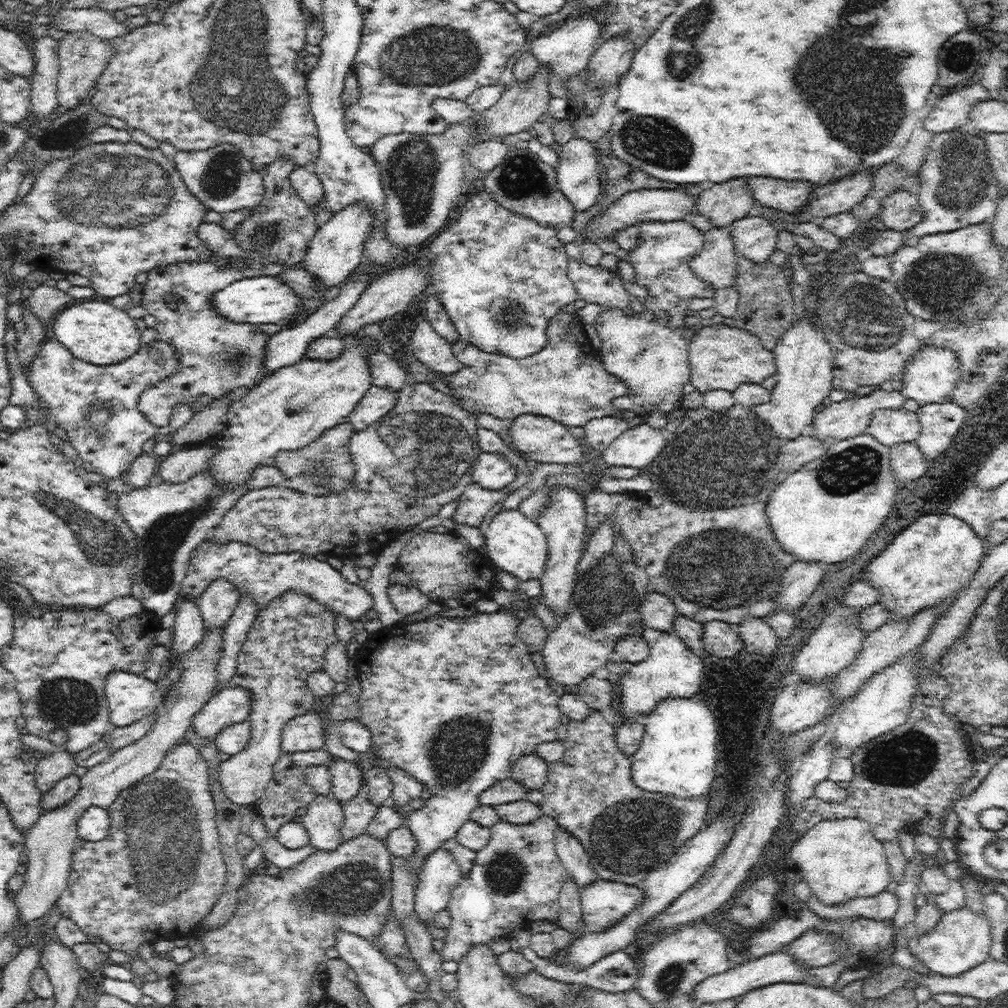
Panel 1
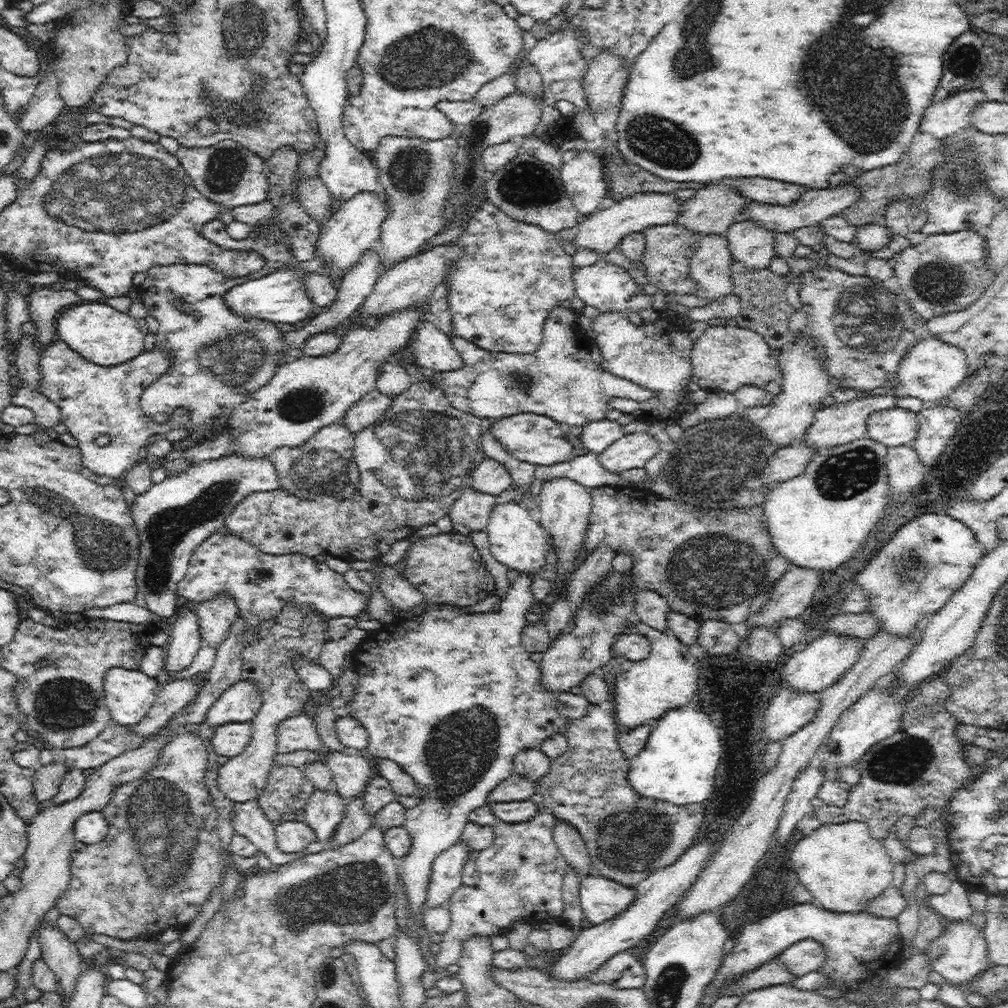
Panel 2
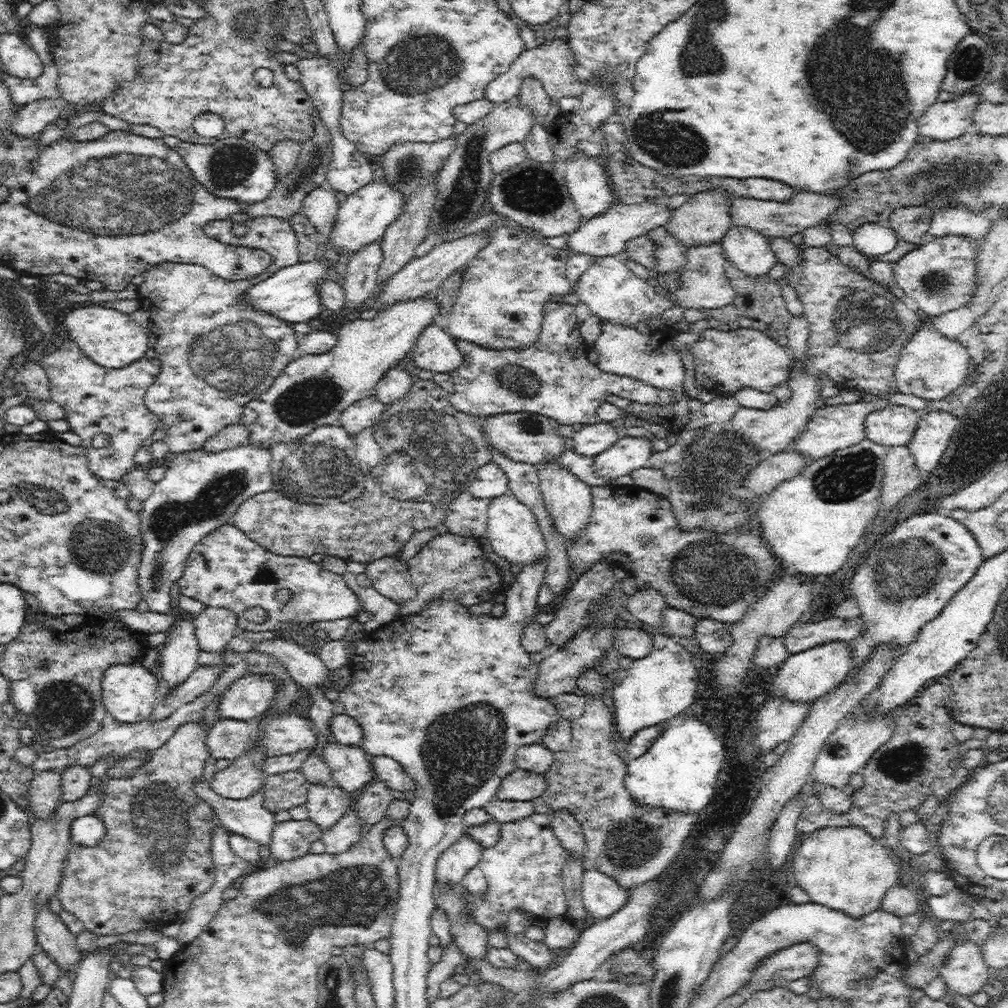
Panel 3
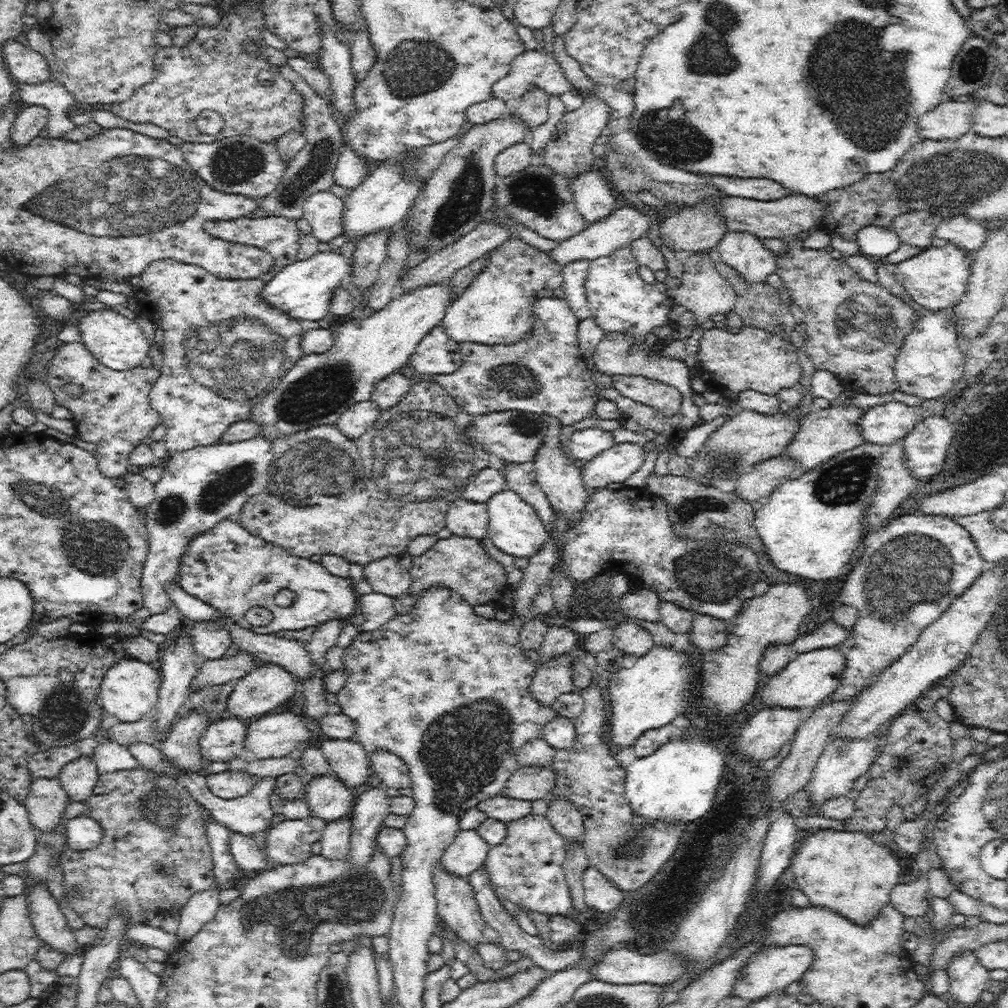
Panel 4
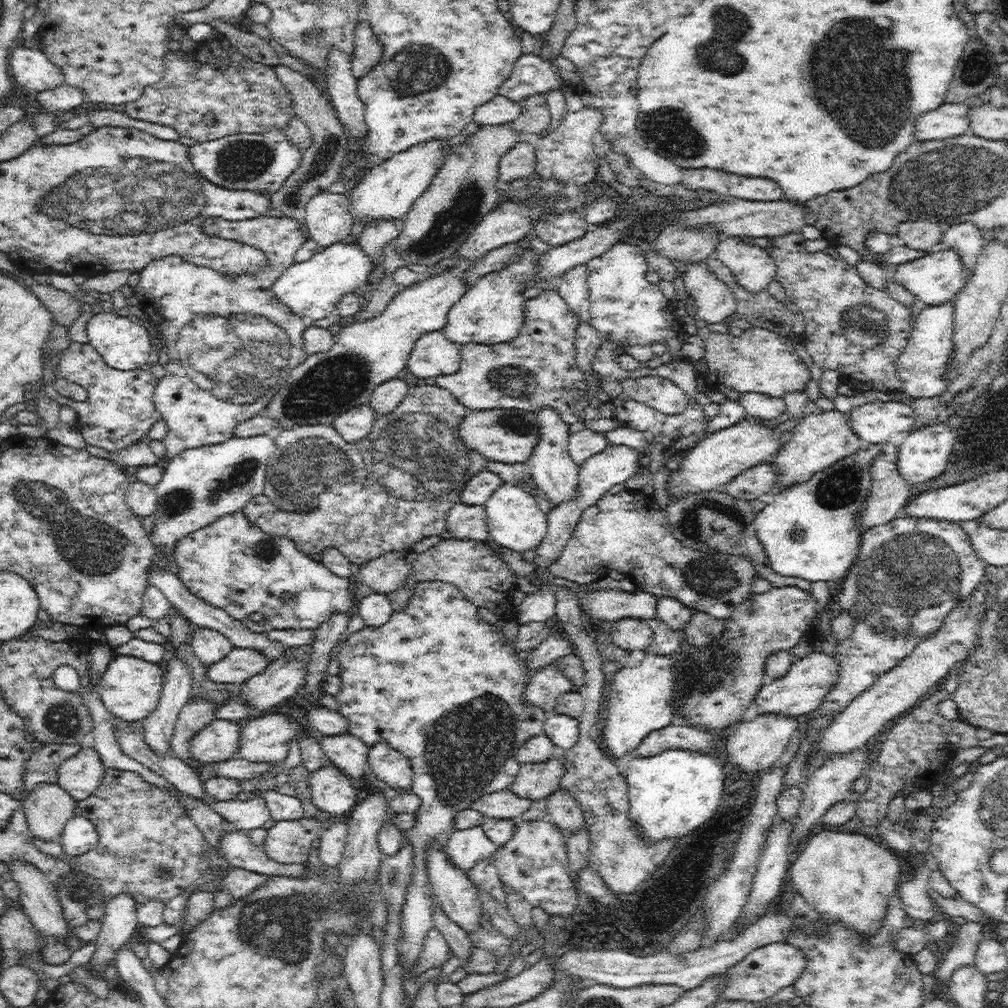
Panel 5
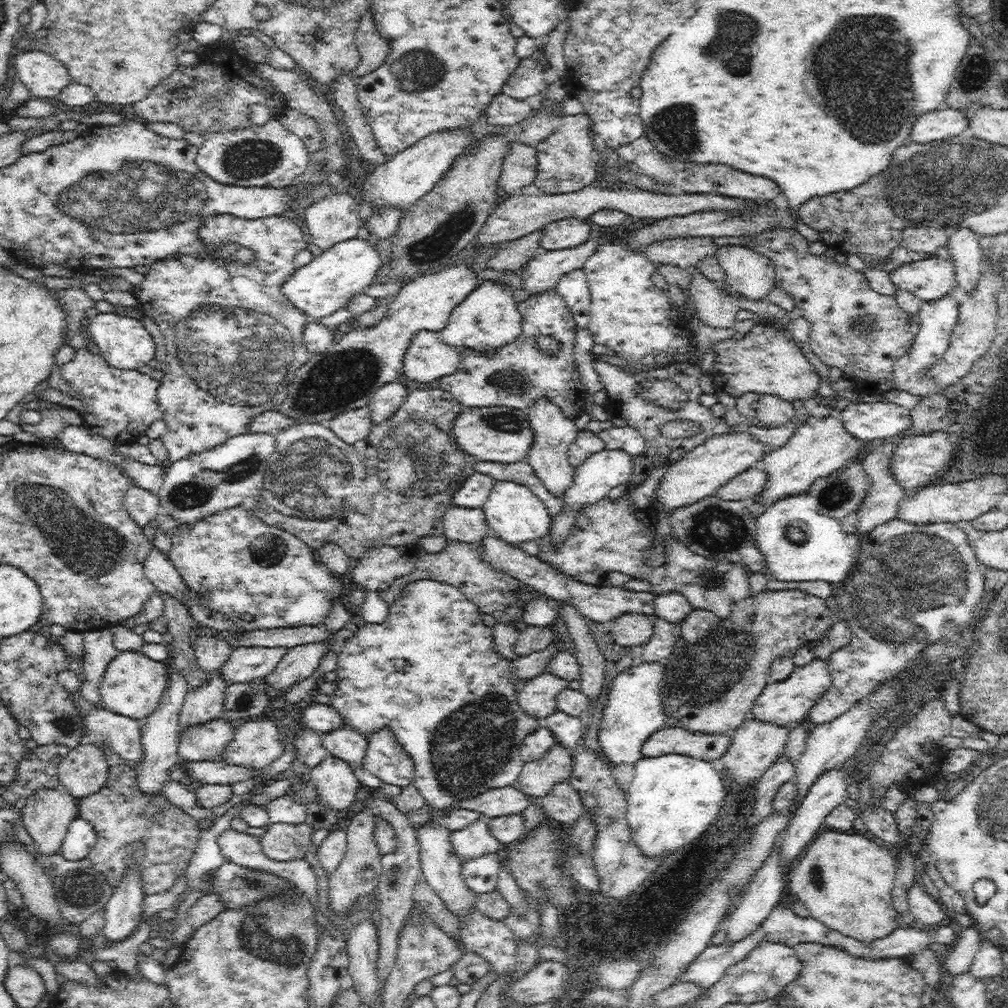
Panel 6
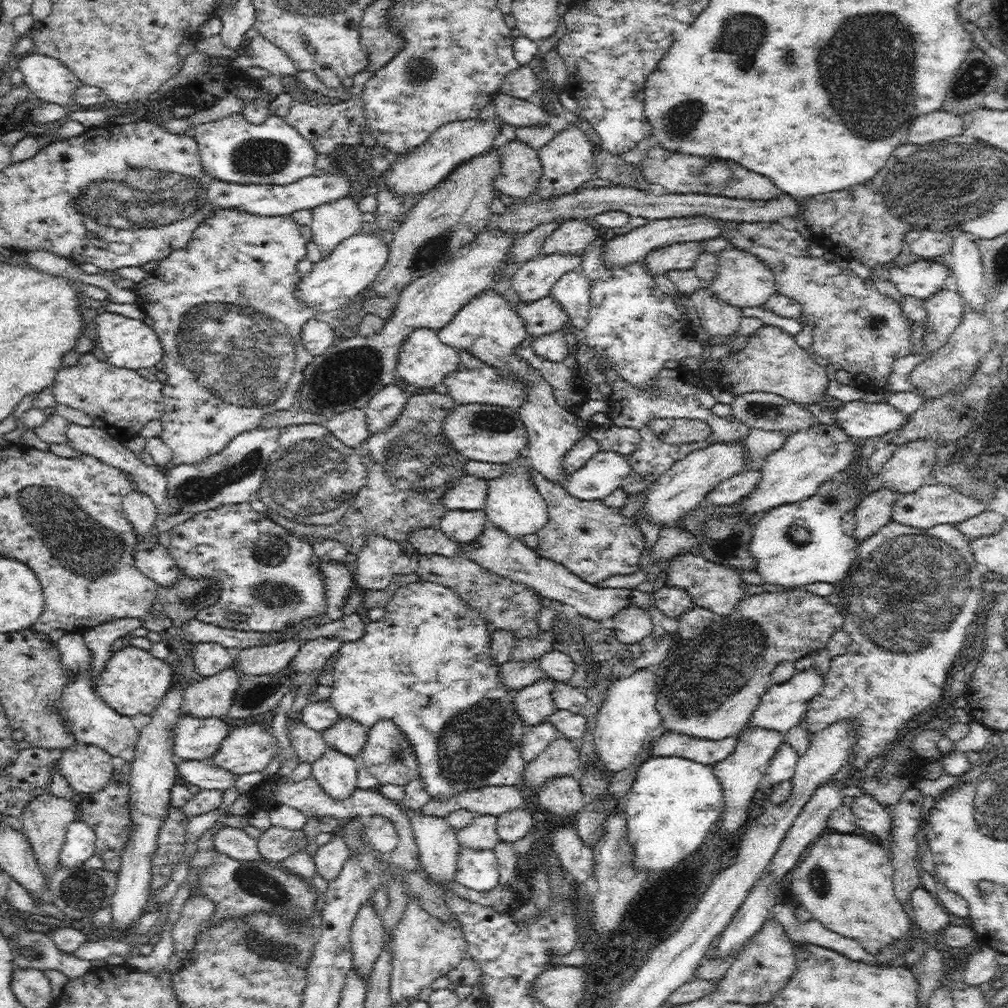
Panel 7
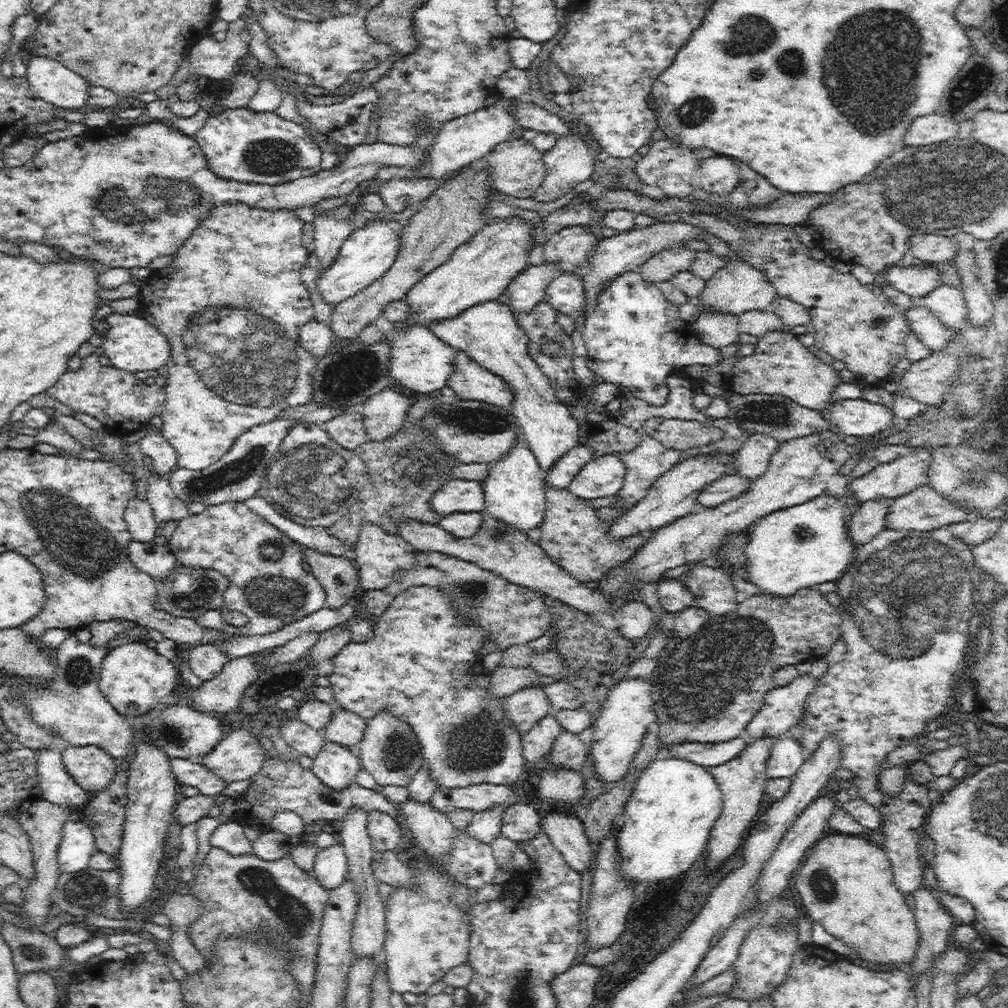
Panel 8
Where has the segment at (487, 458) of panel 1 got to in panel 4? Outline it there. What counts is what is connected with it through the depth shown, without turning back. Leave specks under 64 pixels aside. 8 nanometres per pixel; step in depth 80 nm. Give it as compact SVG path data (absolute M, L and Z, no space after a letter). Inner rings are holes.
M486 467L475 474L466 485L463 496L472 502L486 503L489 498L508 488L505 475L499 470Z

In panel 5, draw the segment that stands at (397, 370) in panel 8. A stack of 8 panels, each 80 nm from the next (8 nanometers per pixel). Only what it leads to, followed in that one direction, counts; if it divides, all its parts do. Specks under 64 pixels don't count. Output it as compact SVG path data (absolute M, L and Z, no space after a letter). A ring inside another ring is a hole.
M434 330L423 334L413 346L407 368L418 379L440 377L455 374L460 370L461 349L458 343L450 342L442 330Z

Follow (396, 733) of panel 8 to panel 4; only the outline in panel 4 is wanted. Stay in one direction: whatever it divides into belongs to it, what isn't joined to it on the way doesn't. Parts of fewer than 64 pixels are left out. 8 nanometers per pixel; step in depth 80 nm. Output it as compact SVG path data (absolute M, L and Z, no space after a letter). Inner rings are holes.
M377 752L369 754L373 778L384 788L411 789L412 782L408 766L396 754Z

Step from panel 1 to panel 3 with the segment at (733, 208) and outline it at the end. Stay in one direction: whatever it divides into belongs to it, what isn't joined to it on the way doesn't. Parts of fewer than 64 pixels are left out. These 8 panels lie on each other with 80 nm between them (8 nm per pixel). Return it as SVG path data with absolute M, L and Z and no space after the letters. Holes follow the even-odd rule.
M720 189L697 192L694 196L688 197L680 207L673 210L670 220L664 227L684 247L690 248L710 245L711 243L721 243L732 223L730 214L732 199L733 195L731 193Z

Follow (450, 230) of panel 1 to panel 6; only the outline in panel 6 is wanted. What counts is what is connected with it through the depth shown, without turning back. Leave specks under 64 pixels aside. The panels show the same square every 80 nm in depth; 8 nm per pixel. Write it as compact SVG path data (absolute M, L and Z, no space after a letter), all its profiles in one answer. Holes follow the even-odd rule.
M482 280L478 289L454 309L448 323L441 330L442 340L457 348L473 348L476 352L490 354L516 340L522 332L522 316L512 295L514 289L490 280Z

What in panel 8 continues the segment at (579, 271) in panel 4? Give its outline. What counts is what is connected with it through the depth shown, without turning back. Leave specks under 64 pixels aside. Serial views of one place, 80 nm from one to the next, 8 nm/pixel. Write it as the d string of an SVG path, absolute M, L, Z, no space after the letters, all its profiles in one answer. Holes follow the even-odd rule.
M562 272L548 284L545 295L543 301L564 315L572 316L578 310L586 312L584 280L581 275Z

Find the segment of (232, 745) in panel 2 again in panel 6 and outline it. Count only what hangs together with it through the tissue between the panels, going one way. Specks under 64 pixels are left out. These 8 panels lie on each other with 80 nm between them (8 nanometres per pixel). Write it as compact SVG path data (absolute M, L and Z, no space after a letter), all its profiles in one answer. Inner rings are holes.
M218 718L198 726L190 726L179 738L182 762L221 760L226 746L234 740L236 728L226 719Z

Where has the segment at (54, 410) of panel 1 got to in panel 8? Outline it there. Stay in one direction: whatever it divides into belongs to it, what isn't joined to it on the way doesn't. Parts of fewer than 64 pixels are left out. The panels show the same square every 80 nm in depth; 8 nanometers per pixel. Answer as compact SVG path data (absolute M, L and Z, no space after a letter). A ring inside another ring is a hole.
M95 352L83 357L78 371L67 372L48 389L47 396L66 404L75 412L85 412L94 416L103 424L104 430L114 436L124 436L142 429L155 414L162 414L166 402L165 388L162 386L146 386L144 382L134 378L134 373L119 370L112 366L103 366Z

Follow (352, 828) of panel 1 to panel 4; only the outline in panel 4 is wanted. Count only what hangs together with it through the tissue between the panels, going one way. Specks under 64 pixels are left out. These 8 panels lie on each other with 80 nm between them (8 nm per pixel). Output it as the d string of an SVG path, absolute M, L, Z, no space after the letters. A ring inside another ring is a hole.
M338 819L327 823L321 836L322 856L330 860L344 859L350 852L350 839L352 821L350 819Z

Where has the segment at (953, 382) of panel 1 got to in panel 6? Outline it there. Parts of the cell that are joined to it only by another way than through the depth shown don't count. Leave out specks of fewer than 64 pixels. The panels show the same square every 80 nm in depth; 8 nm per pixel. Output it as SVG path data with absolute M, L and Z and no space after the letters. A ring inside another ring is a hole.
M942 295L937 301L923 302L918 314L919 331L914 336L914 342L910 350L894 363L894 389L906 390L913 396L923 397L940 391L940 387L936 387L934 379L927 376L925 370L929 369L929 366L934 364L948 348L953 328L958 321L959 304L958 300L950 295Z

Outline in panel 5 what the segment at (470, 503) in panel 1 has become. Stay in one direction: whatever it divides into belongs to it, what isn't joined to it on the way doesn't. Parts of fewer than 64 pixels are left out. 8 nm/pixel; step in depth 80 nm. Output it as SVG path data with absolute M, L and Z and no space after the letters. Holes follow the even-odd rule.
M454 504L448 511L446 527L452 537L460 540L485 542L490 538L484 505Z

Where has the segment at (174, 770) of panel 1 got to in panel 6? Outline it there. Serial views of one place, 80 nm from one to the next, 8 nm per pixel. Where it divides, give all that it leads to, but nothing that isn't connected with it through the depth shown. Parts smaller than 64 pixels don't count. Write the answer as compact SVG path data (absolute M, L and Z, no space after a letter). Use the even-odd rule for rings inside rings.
M215 673L205 685L190 688L179 717L179 738L186 728L220 717L224 708L224 692L228 685L222 675ZM118 764L118 766L109 766L108 779L106 785L100 788L99 792L90 794L81 800L78 800L78 812L80 816L87 820L96 831L96 844L93 850L87 855L91 861L91 870L102 873L112 887L119 885L126 870L135 864L141 868L140 885L144 896L158 894L169 891L176 878L188 872L188 866L192 862L192 856L196 852L197 842L199 841L201 830L196 825L196 820L188 812L181 808L172 806L167 796L163 793L146 795L140 791L138 783L137 770L130 764Z

